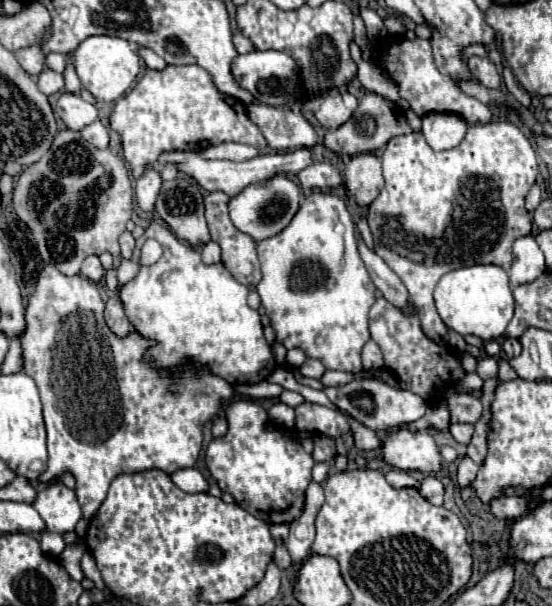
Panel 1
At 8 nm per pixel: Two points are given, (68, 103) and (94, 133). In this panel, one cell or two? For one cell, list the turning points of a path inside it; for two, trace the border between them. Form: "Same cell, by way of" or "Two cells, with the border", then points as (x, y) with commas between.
Two cells, with the border (78, 132), (81, 131), (81, 128), (84, 128), (85, 126), (88, 126), (89, 124), (96, 122), (97, 120), (102, 120)

